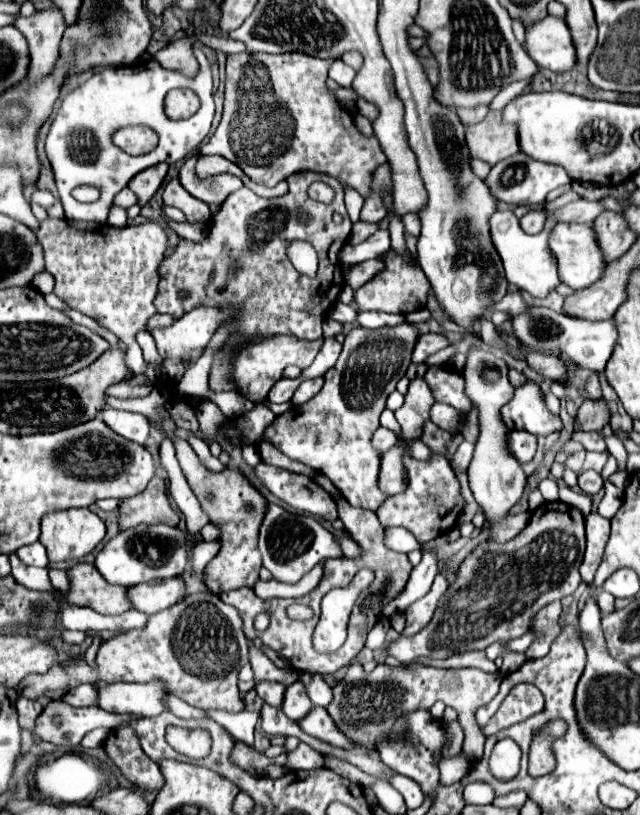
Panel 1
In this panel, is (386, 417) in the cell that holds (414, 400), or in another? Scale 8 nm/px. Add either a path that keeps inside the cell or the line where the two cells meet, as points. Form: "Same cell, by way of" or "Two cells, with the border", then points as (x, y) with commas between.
Two cells, with the border (394, 412), (397, 422), (399, 422), (399, 424), (401, 425), (402, 435), (406, 437), (407, 440)

